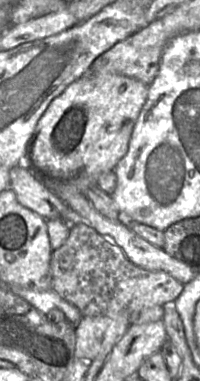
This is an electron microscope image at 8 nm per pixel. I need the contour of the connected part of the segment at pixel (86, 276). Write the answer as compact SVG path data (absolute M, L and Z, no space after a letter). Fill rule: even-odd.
M84 222L71 226L65 243L52 252L50 271L51 290L75 306L82 317L116 316L120 312L131 314L144 308L163 306L167 302L175 301L184 288L182 283L166 272L149 271L134 265L111 239L101 236Z

